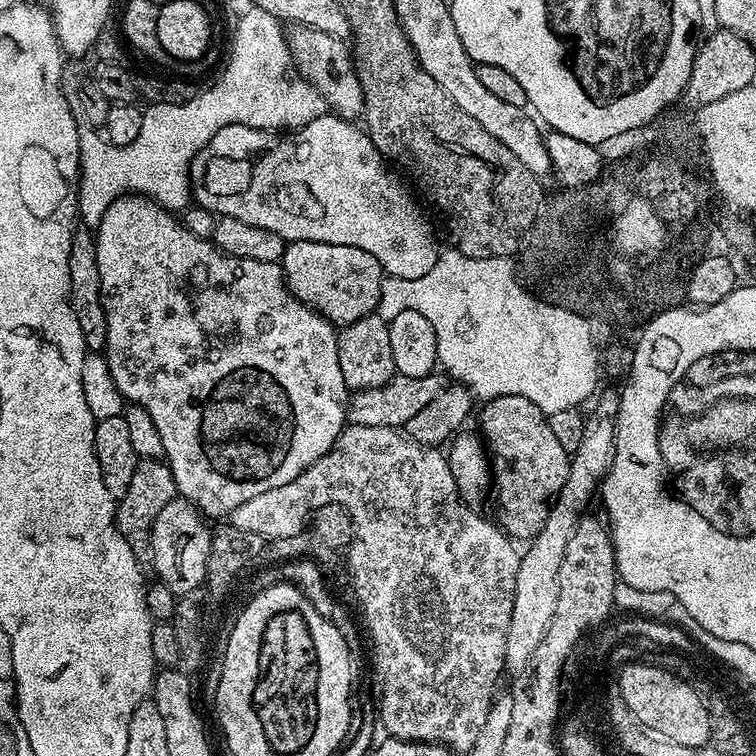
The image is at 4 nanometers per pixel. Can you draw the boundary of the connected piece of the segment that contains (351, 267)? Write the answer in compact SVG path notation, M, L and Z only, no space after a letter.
M294 240L285 247L282 261L284 280L290 291L308 308L313 308L333 324L343 326L350 322L358 322L358 318L366 318L376 312L380 301L382 282L386 275L374 254L366 254L366 250L358 250L358 246L338 246L330 242L310 242Z

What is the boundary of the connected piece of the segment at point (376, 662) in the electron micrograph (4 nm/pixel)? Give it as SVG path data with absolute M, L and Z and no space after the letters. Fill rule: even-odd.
M352 424L351 426L345 427L344 431L340 433L339 438L336 440L334 445L326 455L322 458L318 458L318 462L314 462L305 472L298 474L298 478L294 478L294 482L286 482L286 486L278 486L278 490L266 490L266 494L257 494L255 498L250 498L246 502L242 502L242 506L235 508L230 514L230 524L235 531L238 532L253 532L260 530L264 534L272 534L272 536L286 536L286 534L292 534L292 528L298 528L300 526L300 520L302 518L310 518L315 515L317 509L322 506L337 504L342 506L350 514L350 518L354 522L356 527L356 534L352 538L351 544L346 549L346 555L348 555L348 568L352 571L352 588L356 591L356 600L360 603L360 612L364 615L363 627L366 629L366 636L372 639L372 648L370 644L370 664L376 667L376 680L380 683L380 718L378 717L379 723L384 723L384 728L389 737L394 740L413 740L415 744L443 744L447 746L453 753L460 752L460 754L466 754L471 748L477 747L481 742L480 735L484 732L484 727L488 724L488 715L492 712L492 699L496 696L496 683L500 680L500 675L505 675L506 665L504 662L504 655L506 654L506 638L508 637L508 631L510 630L510 614L514 610L514 586L518 582L518 568L520 566L521 553L516 552L517 545L513 543L507 532L503 528L497 526L495 523L492 524L484 516L479 516L476 513L475 507L465 504L463 498L460 497L460 491L456 485L456 479L454 474L450 470L448 465L447 455L439 447L427 448L422 446L418 442L408 439L404 435L403 431L395 428L383 428L382 426L364 426L358 424Z

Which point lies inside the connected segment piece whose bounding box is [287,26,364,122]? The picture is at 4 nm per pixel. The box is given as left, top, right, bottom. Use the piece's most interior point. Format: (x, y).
(324, 63)

